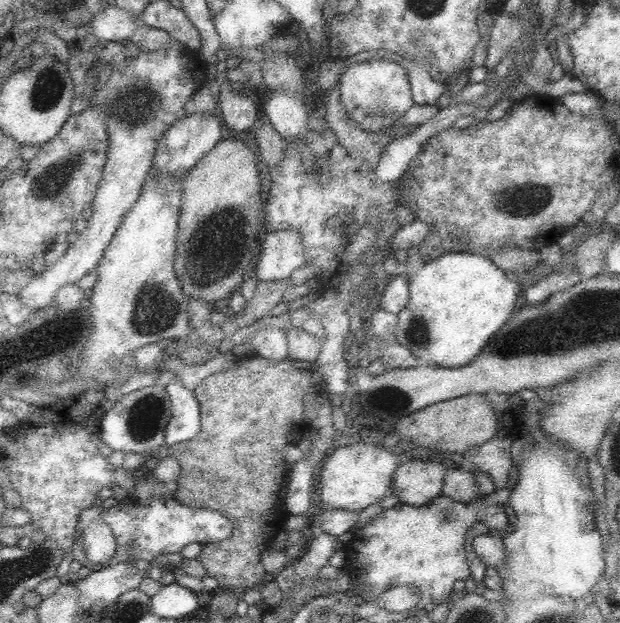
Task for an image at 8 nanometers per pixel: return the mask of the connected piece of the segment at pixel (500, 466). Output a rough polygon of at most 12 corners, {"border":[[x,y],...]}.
{"border":[[506,440],[470,450],[478,471],[506,487],[513,466]]}

